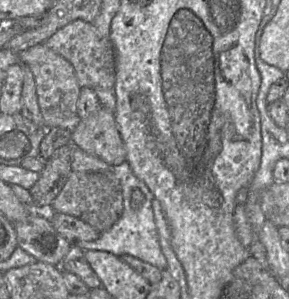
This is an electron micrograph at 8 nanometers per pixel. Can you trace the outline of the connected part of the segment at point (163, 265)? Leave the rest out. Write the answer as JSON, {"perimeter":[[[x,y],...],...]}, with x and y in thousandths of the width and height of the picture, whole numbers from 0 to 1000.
{"perimeter":[[[439,542],[388,555],[398,589],[415,609],[429,669],[429,702],[415,732],[370,773],[322,806],[273,806],[260,816],[284,836],[353,836],[405,856],[446,849],[512,876],[557,906],[578,896],[578,873],[554,826],[550,779],[540,759],[526,669],[529,645],[509,619],[467,589]]]}

